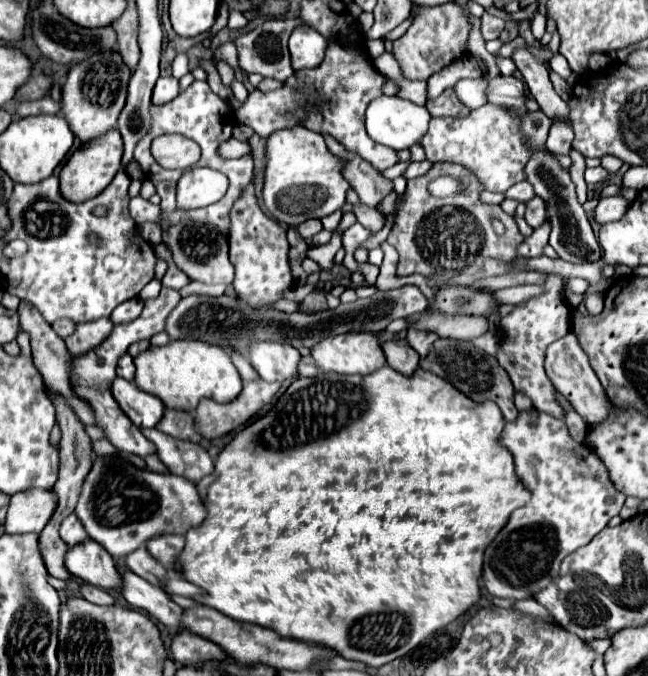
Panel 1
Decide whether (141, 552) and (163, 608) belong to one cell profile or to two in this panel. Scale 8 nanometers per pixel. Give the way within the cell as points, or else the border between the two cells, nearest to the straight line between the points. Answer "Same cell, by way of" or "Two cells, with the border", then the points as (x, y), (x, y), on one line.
Two cells, with the border (130, 571), (133, 571), (134, 573), (136, 573), (136, 575), (138, 575), (138, 577), (142, 577), (142, 579), (149, 581), (151, 584), (159, 586)

